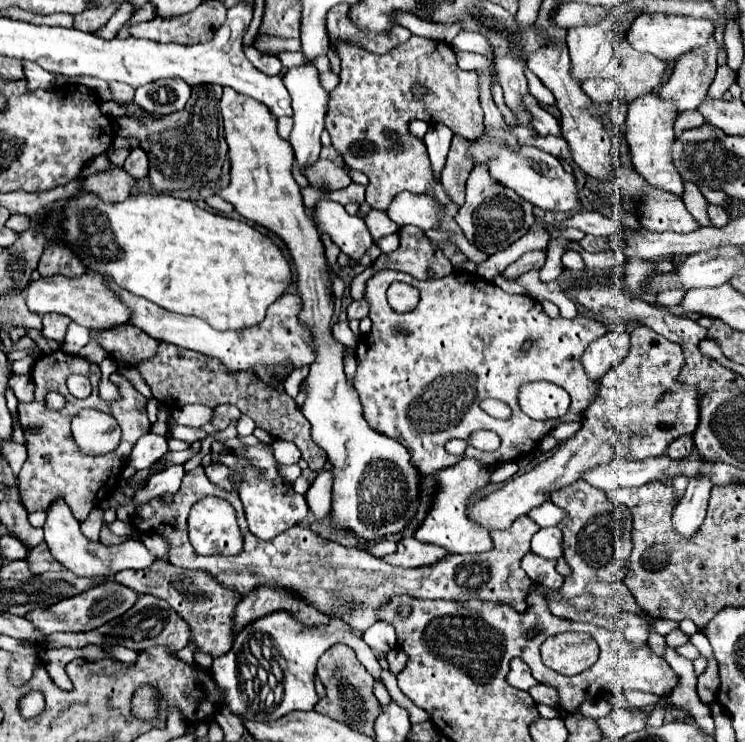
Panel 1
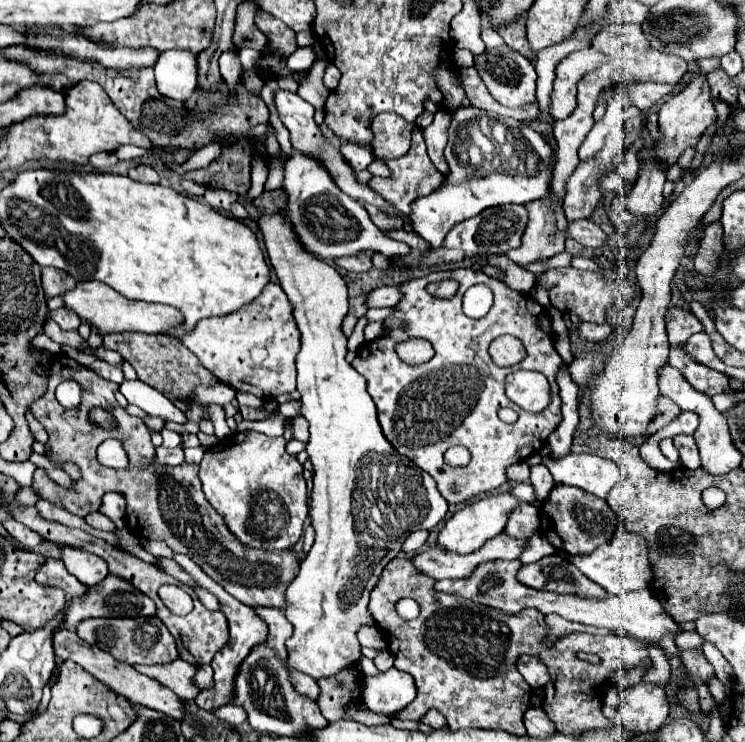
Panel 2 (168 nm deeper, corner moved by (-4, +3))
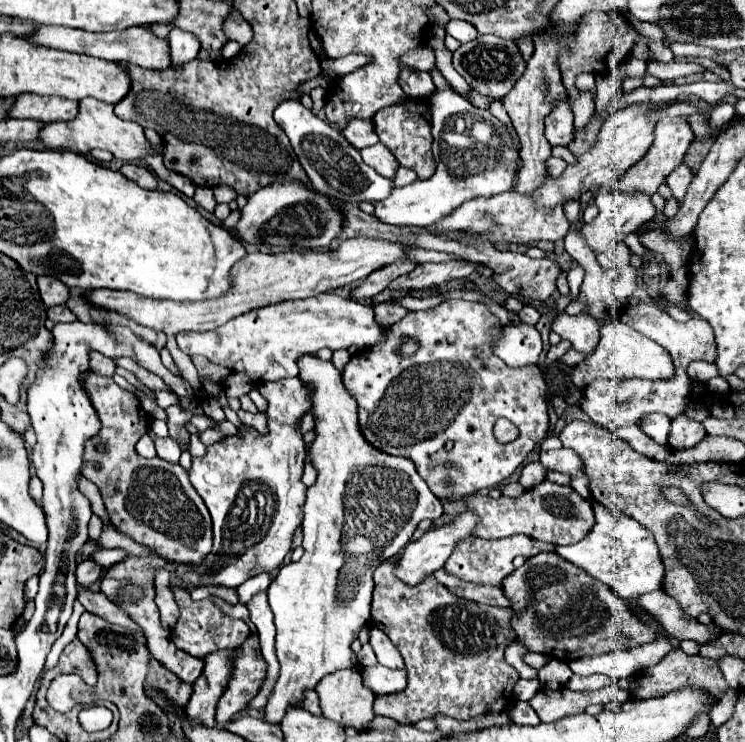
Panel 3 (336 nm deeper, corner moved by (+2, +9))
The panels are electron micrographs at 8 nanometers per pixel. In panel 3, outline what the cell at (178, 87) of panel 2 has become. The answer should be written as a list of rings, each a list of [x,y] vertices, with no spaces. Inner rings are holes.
[[[173,28],[169,32],[169,44],[171,44],[173,66],[183,66],[185,62],[197,58],[197,52],[201,50],[197,36],[191,32],[185,32],[181,28]]]

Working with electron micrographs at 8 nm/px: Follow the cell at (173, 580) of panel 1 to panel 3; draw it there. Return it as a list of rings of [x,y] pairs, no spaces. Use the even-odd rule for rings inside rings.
[[[173,590],[173,594],[175,594],[175,600],[181,608],[181,616],[179,616],[177,626],[171,630],[171,640],[175,642],[177,648],[189,652],[191,656],[203,658],[211,652],[223,650],[223,648],[239,648],[245,642],[245,638],[251,634],[249,626],[243,620],[235,620],[235,618],[223,614],[213,604],[211,596],[207,596],[205,600],[193,600],[183,590]]]

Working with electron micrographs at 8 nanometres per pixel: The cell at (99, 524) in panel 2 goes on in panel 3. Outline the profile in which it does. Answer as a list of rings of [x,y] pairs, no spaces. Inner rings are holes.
[[[93,514],[88,525],[89,540],[97,544],[97,541],[102,533],[102,526],[103,525],[101,519],[95,514]]]

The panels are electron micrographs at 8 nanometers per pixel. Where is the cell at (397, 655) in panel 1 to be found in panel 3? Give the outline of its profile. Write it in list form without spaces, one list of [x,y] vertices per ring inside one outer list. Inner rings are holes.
[[[377,664],[377,666],[371,666],[371,668],[363,670],[363,682],[375,694],[393,694],[393,692],[405,690],[407,676],[405,676],[405,672],[391,670],[387,666]]]

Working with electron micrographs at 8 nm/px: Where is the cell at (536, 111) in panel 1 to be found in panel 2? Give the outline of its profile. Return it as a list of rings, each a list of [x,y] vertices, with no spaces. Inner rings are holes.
[[[509,46],[495,48],[495,52],[487,50],[485,54],[475,56],[475,68],[479,70],[487,90],[491,92],[491,96],[499,104],[503,104],[507,108],[525,108],[529,104],[537,102],[537,96],[535,96],[535,80],[537,80],[535,66],[529,58],[525,58],[523,54],[511,50]]]

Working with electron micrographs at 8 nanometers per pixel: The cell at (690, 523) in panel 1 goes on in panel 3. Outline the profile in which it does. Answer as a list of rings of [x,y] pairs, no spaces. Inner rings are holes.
[[[627,326],[627,330],[601,330],[601,340],[589,360],[581,362],[579,368],[573,368],[569,372],[569,380],[577,388],[585,388],[595,378],[673,378],[673,360],[669,358],[665,348],[645,338],[631,326]]]

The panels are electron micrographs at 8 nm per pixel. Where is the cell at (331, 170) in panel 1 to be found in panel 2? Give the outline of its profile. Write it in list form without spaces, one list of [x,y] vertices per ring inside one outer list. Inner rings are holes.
[[[347,142],[341,144],[341,154],[355,172],[365,170],[367,164],[371,164],[373,158],[375,158],[371,148],[363,148],[363,146],[357,146],[357,144],[347,144]]]

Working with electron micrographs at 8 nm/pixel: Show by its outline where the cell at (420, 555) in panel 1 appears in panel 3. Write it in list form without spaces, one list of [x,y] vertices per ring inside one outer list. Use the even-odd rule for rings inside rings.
[[[523,534],[517,536],[507,536],[507,538],[499,538],[499,540],[483,540],[483,538],[463,538],[455,544],[453,554],[447,558],[445,562],[445,570],[465,582],[473,582],[473,584],[483,584],[483,586],[503,586],[503,580],[513,572],[513,558],[515,556],[535,556],[541,552],[555,552],[553,544],[547,542],[539,542],[539,540],[531,540],[525,538]]]

